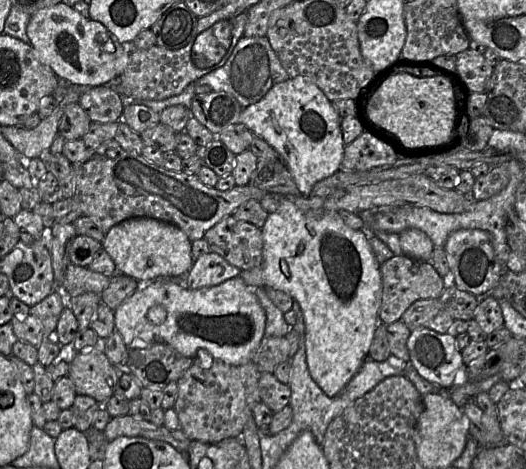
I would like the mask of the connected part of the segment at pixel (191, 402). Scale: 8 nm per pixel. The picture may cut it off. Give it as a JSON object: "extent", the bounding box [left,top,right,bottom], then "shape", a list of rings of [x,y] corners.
{"extent":[174,359,262,444],"shape":[[[193,359],[193,364],[177,381],[178,393],[174,410],[179,419],[179,428],[190,441],[207,444],[217,443],[227,438],[240,438],[249,419],[253,418],[253,408],[261,401],[258,382],[262,373],[254,361],[242,365],[231,365],[215,360],[209,368],[204,368],[201,362]]]}

